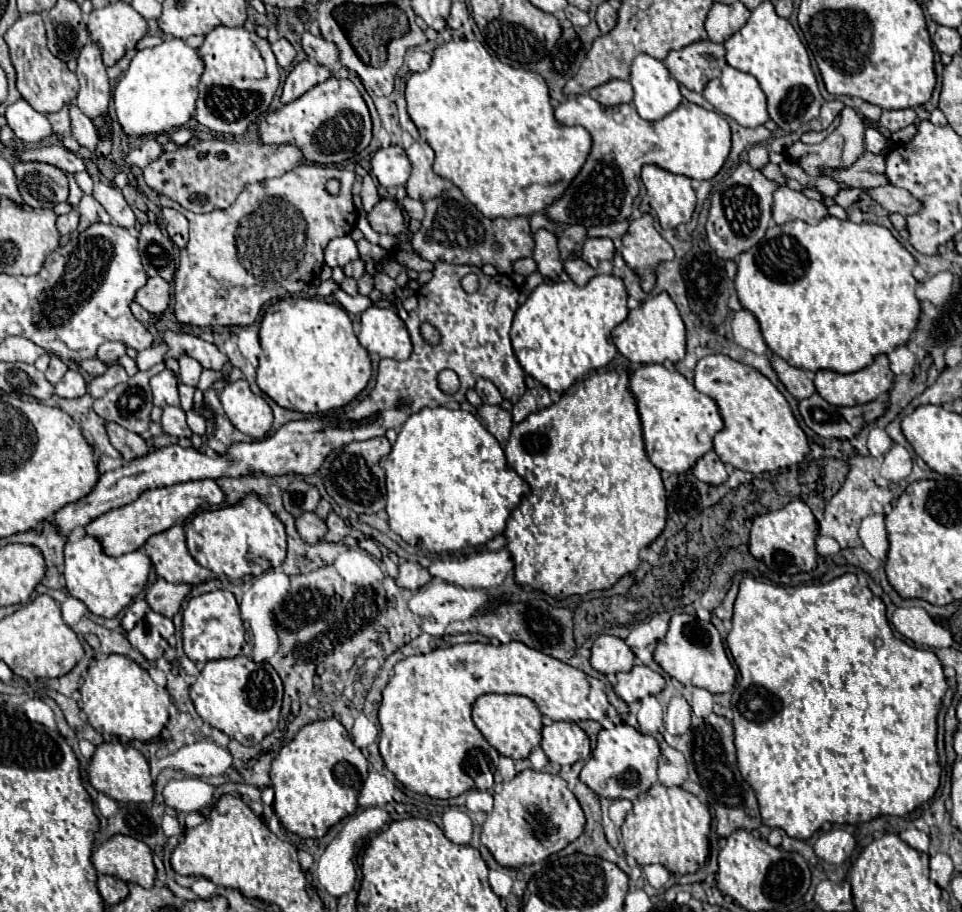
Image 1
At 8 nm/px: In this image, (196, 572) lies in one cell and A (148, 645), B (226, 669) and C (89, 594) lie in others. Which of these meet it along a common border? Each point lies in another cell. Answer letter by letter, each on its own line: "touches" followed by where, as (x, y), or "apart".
A: apart
B: apart
C: touches (148, 556)

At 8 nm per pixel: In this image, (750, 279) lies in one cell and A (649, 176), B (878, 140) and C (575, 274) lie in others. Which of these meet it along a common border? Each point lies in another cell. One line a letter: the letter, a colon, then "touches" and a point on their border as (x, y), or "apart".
A: apart
B: apart
C: apart

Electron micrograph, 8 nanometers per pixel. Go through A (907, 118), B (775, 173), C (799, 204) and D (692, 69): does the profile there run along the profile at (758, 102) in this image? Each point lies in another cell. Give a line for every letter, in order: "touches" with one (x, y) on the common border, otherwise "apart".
A: apart
B: apart
C: apart
D: touches (713, 78)

